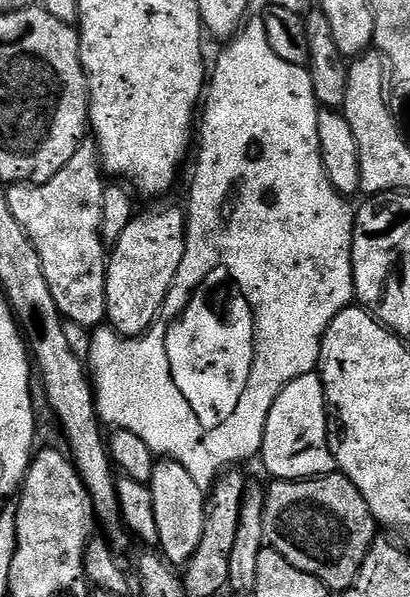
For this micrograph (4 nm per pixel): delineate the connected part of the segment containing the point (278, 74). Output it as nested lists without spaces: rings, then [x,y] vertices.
[[[249,19],[247,23],[241,27],[240,31],[223,45],[224,53],[216,60],[216,69],[211,69],[210,75],[206,80],[206,91],[202,97],[202,115],[198,120],[198,148],[200,144],[200,157],[196,160],[196,177],[192,180],[192,193],[188,196],[188,204],[186,203],[186,254],[182,254],[182,266],[178,266],[178,274],[174,278],[174,282],[168,291],[166,302],[162,306],[160,315],[156,321],[152,323],[151,328],[139,338],[128,339],[119,336],[118,333],[110,326],[101,326],[91,329],[90,339],[88,342],[88,354],[86,357],[86,371],[90,377],[92,391],[96,402],[96,412],[100,415],[101,421],[105,425],[112,424],[115,429],[124,428],[128,432],[138,434],[138,438],[142,438],[142,442],[146,442],[146,446],[157,457],[167,458],[178,462],[186,470],[186,474],[190,474],[190,478],[194,478],[194,483],[205,490],[211,489],[212,485],[220,479],[225,470],[231,469],[233,466],[240,466],[243,460],[259,457],[260,447],[262,446],[262,438],[266,430],[266,418],[270,414],[270,406],[274,406],[274,398],[278,398],[278,394],[282,394],[282,390],[290,382],[294,382],[294,378],[302,378],[302,374],[310,374],[316,372],[320,363],[320,347],[322,346],[322,338],[326,334],[326,330],[330,326],[330,322],[334,322],[336,315],[343,308],[349,307],[353,303],[356,295],[356,287],[354,286],[354,274],[352,273],[352,231],[354,230],[354,222],[356,221],[356,213],[353,205],[345,197],[340,196],[330,186],[330,178],[326,178],[326,170],[322,166],[322,154],[318,146],[318,114],[322,111],[316,102],[316,95],[312,86],[312,76],[309,75],[307,67],[299,68],[290,62],[282,62],[282,58],[278,58],[278,54],[274,54],[270,42],[266,39],[263,19]]]

